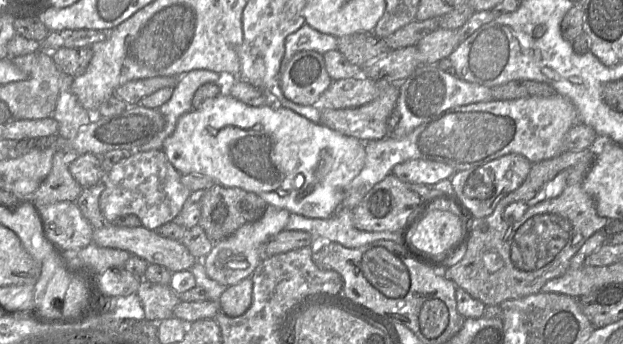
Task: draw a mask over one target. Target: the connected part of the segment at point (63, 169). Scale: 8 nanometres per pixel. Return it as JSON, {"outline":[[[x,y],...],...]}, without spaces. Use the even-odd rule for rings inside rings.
{"outline":[[[73,149],[56,151],[52,159],[51,171],[29,198],[35,206],[77,200],[83,188],[71,175],[69,166],[79,156],[80,154]]]}

